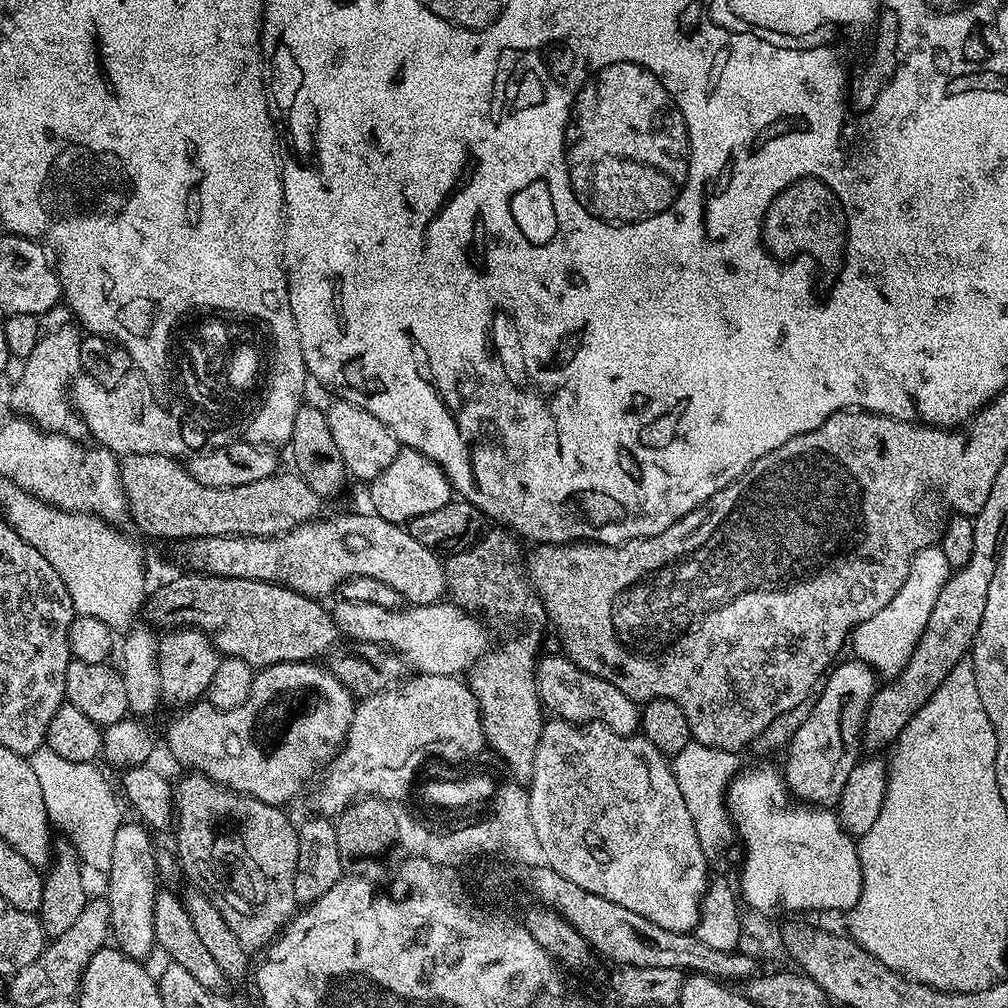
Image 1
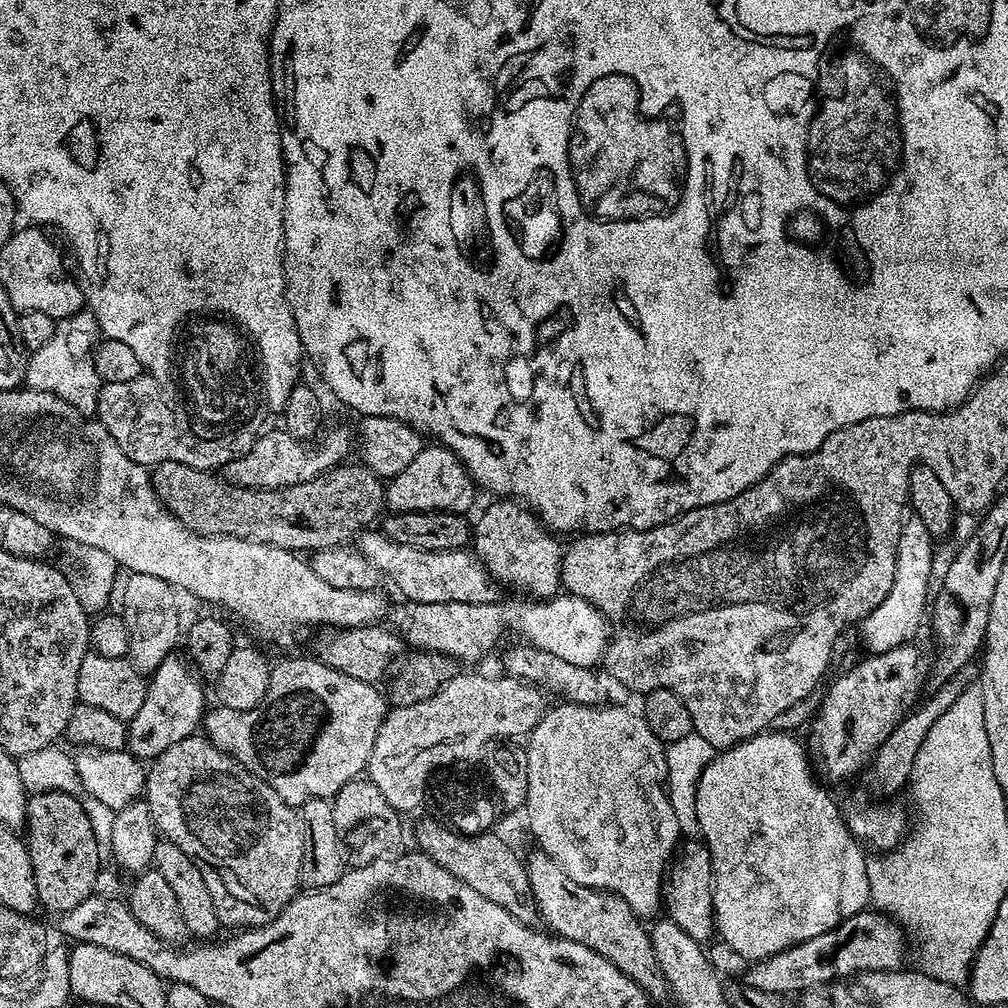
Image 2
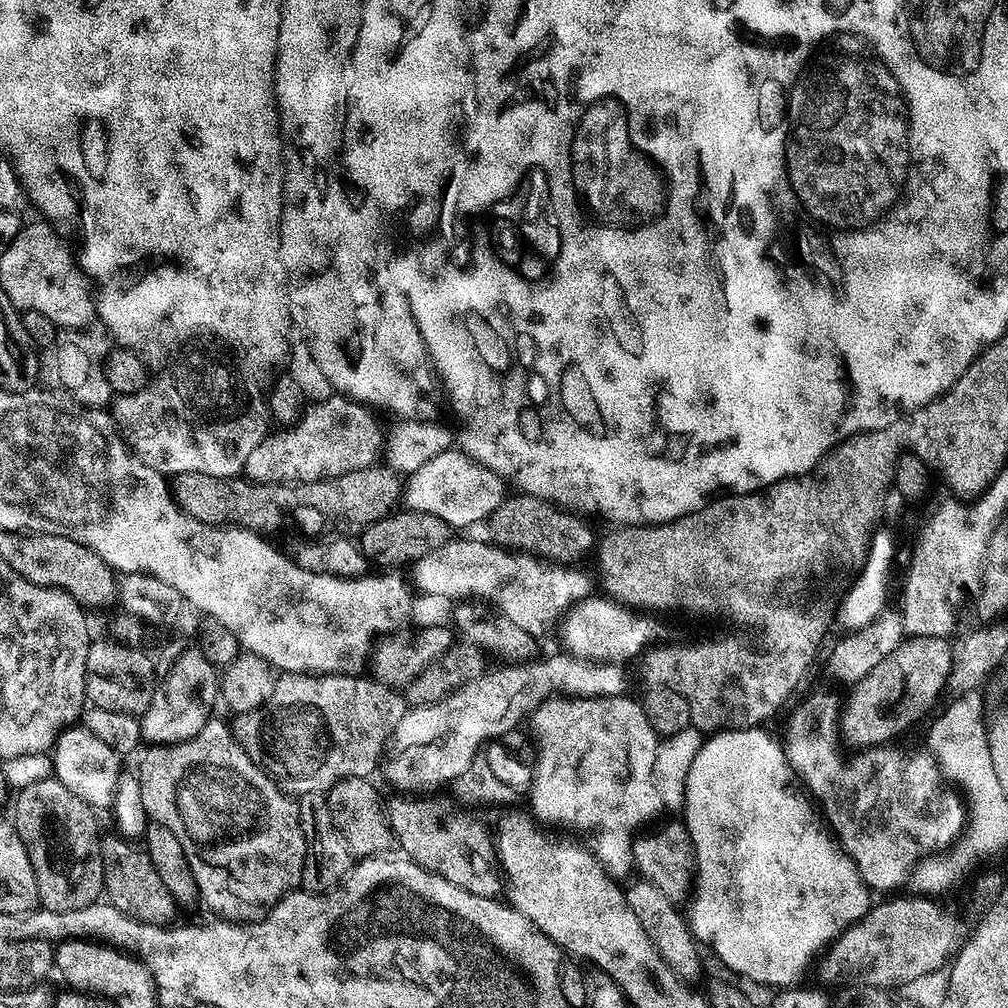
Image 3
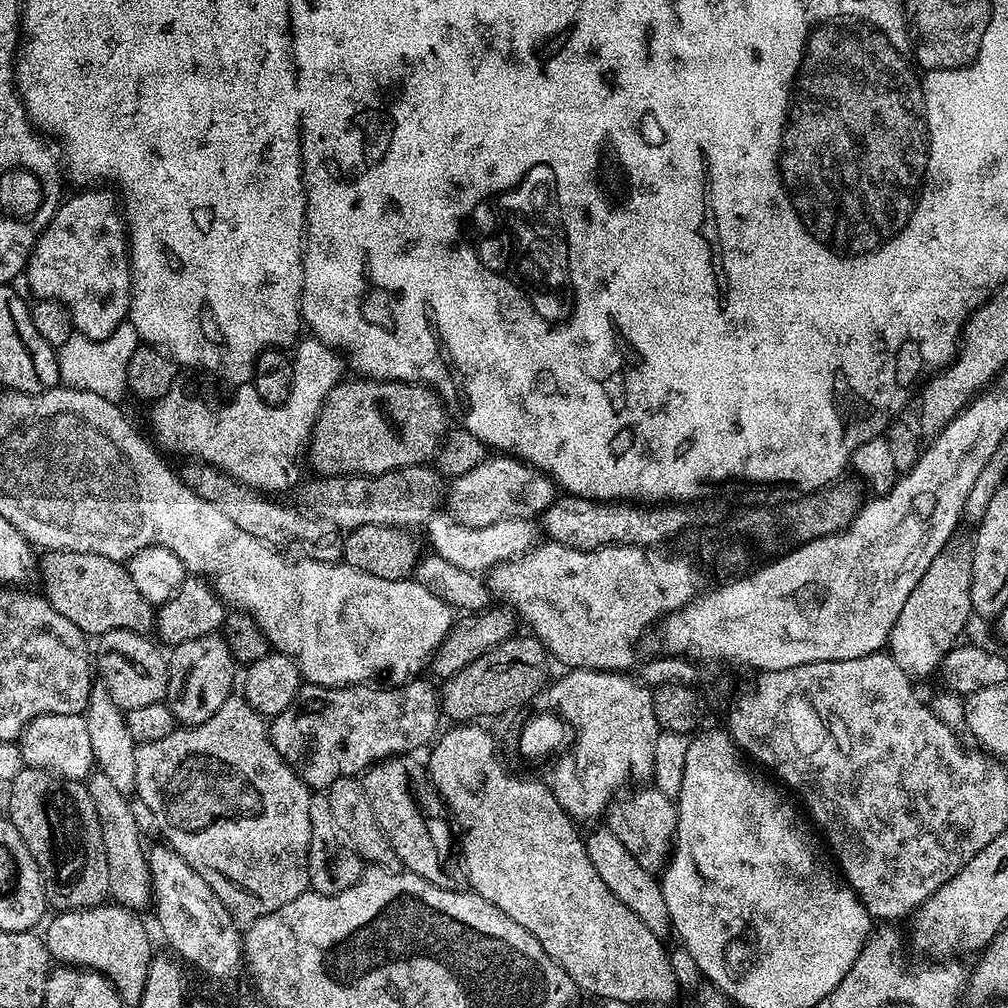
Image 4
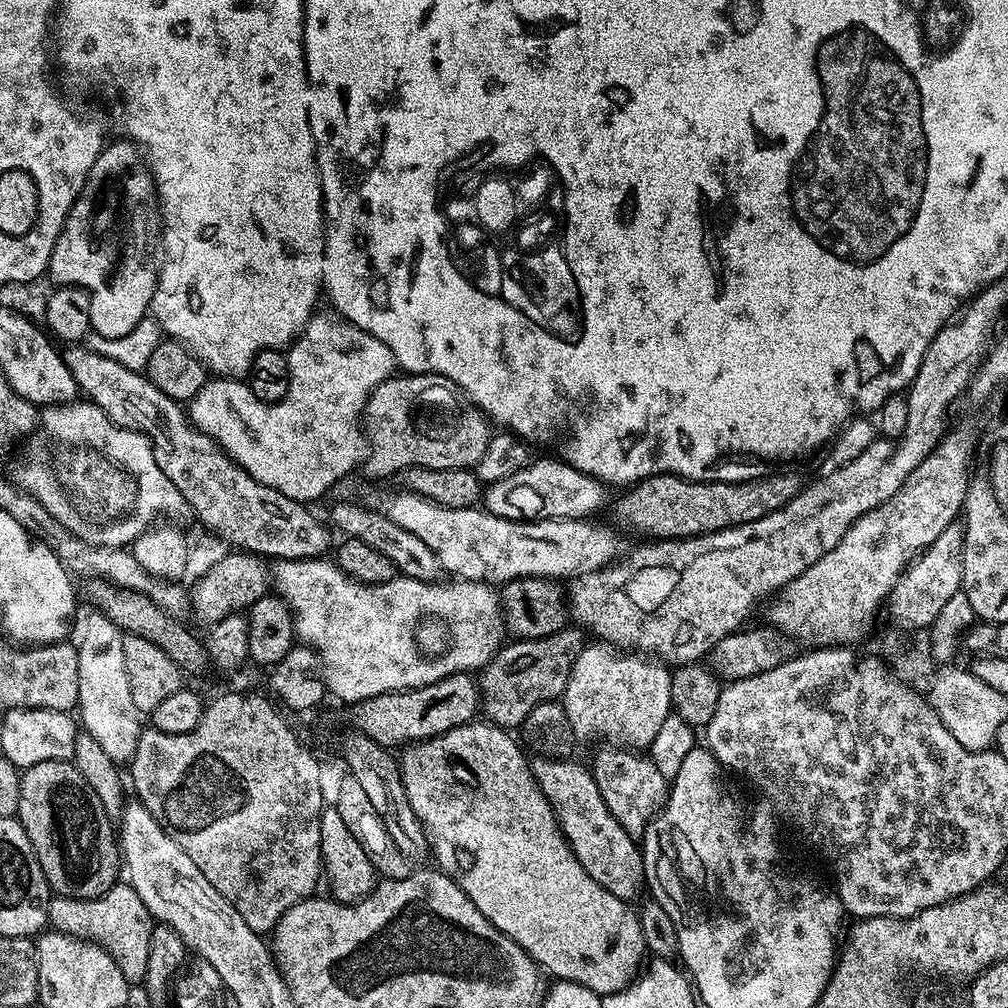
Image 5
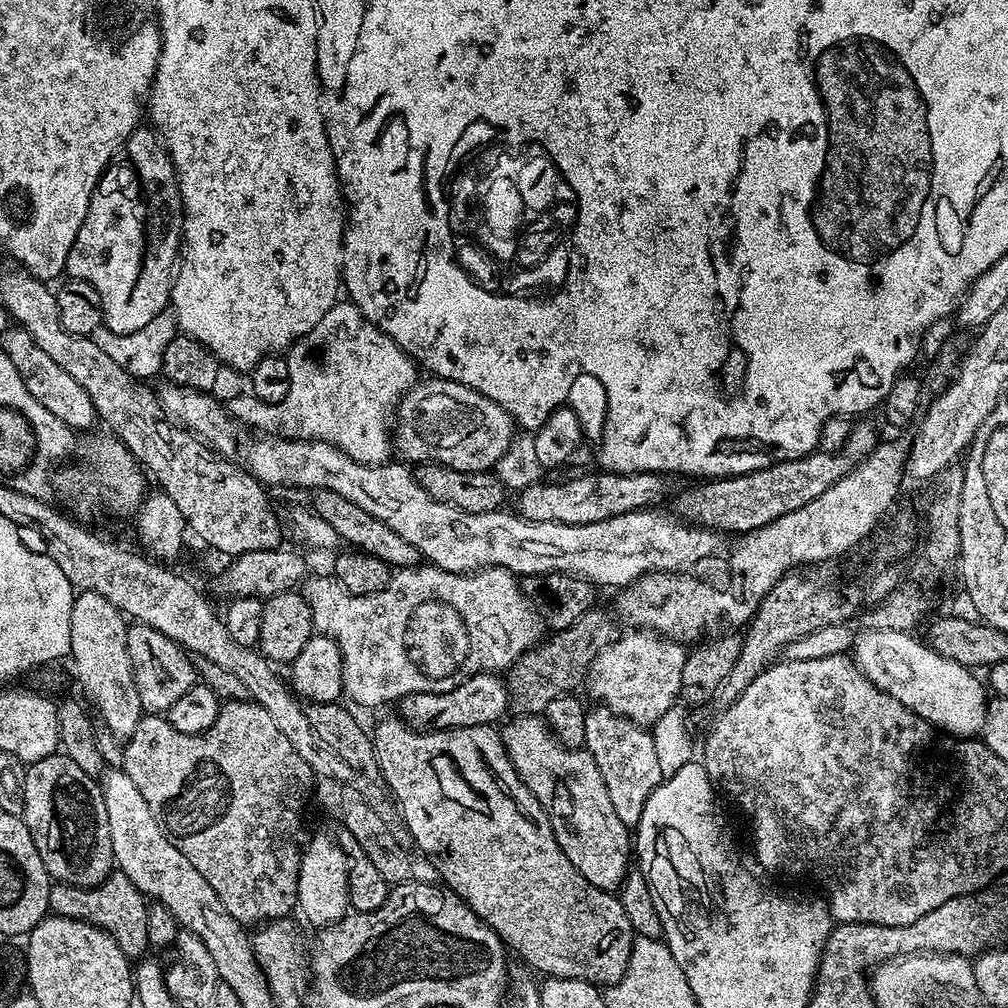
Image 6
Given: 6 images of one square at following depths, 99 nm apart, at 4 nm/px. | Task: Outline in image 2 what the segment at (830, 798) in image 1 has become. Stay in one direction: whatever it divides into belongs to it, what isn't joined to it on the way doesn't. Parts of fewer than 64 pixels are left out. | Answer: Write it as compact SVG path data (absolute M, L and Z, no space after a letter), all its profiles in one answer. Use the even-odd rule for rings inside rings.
M905 642L885 652L865 655L865 660L858 661L849 672L842 673L829 686L828 693L823 693L810 724L810 752L814 757L815 771L821 777L846 780L855 772L863 773L882 742L890 738L890 730L894 730L894 726L898 726L917 703L916 695L923 690L924 678L930 674L930 660L914 645Z

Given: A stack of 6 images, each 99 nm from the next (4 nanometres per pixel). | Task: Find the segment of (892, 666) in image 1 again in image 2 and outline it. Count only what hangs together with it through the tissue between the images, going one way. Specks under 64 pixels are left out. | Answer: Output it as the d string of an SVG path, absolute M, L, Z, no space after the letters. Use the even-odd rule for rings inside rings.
M909 515L900 531L894 586L890 588L890 594L886 594L878 607L858 625L858 631L869 653L885 652L911 641L912 635L919 630L920 623L926 620L926 609L930 604L928 587L932 584L932 545L933 536L927 532L923 522L916 515Z

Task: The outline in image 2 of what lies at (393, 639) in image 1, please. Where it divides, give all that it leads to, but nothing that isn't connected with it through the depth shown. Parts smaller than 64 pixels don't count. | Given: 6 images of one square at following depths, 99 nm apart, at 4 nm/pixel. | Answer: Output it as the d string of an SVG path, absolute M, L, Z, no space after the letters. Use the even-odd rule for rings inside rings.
M557 594L551 600L523 599L513 604L399 602L392 608L390 624L405 645L421 652L452 656L458 662L465 660L468 666L490 655L507 632L513 632L523 643L546 650L574 666L595 669L601 663L604 647L610 639L610 625L593 604L571 594Z

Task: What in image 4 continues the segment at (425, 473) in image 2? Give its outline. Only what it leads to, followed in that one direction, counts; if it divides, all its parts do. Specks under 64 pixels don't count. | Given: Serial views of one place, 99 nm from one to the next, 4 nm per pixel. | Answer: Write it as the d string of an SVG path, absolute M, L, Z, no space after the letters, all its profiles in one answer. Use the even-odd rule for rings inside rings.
M507 454L485 458L478 466L455 477L446 488L446 512L471 528L503 520L532 520L557 499L558 489L549 476ZM448 504L448 508L447 508Z

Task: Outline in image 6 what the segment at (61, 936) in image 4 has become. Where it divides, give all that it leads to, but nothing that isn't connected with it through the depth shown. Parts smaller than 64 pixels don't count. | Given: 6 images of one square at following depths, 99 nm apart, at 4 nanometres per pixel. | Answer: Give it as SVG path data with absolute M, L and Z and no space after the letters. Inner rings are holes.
M117 878L100 892L74 892L57 887L50 894L50 917L57 923L68 923L109 940L129 971L148 960L150 954L150 918L153 909L126 878Z

